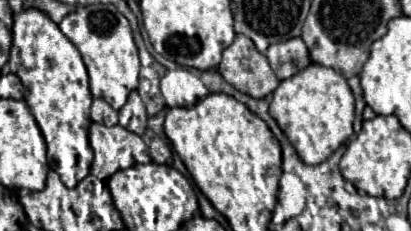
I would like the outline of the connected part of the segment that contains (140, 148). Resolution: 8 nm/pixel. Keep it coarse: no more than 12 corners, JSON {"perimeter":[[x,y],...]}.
{"perimeter":[[92,124],[92,174],[100,180],[148,164],[142,138],[120,124]]}

